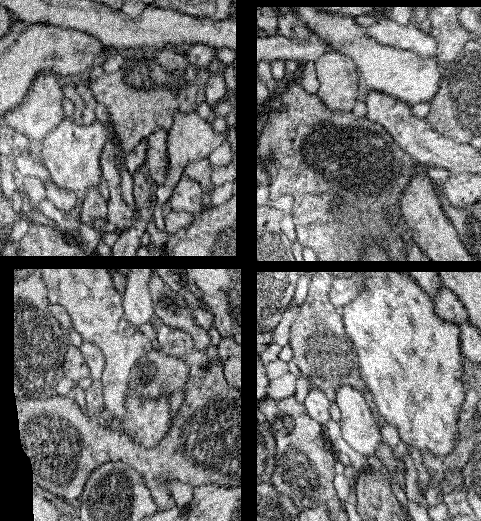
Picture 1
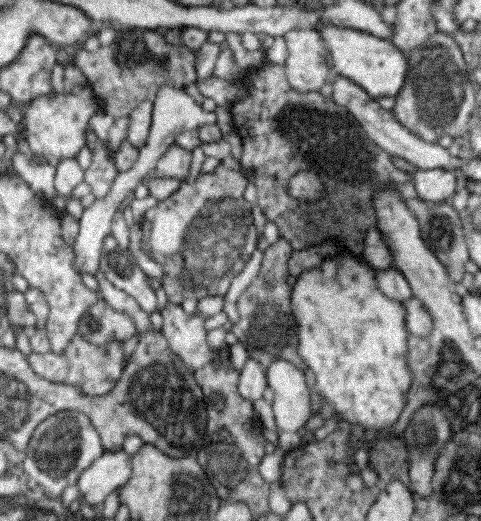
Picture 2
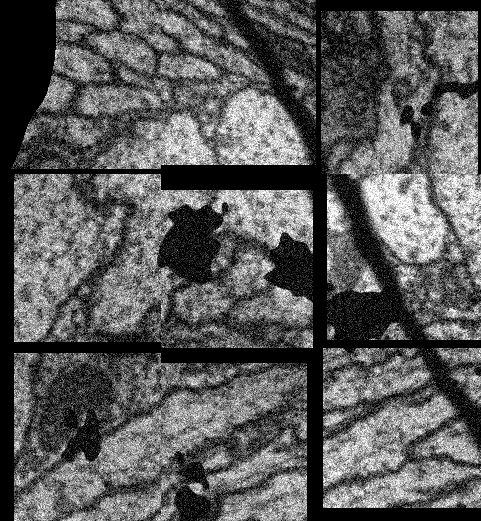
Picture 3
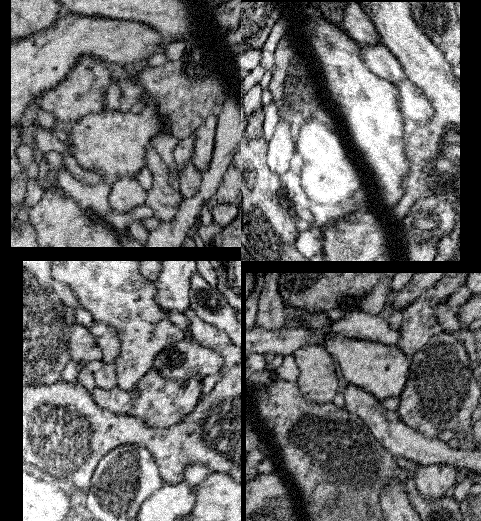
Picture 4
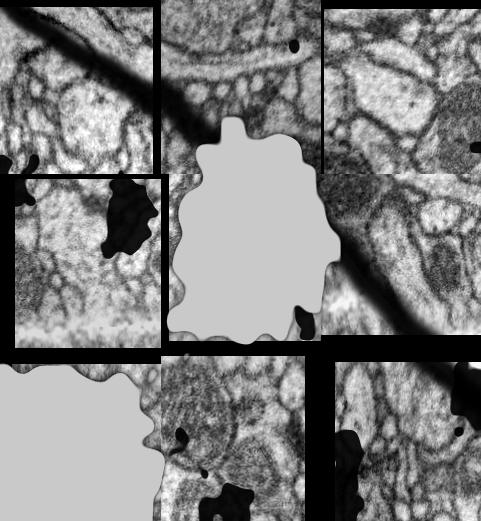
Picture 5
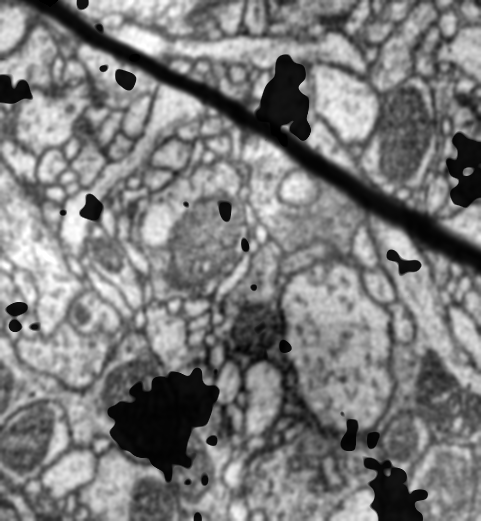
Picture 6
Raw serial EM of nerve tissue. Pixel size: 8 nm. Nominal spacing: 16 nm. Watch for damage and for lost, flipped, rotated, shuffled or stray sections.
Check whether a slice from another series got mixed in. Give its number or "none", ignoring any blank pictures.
3

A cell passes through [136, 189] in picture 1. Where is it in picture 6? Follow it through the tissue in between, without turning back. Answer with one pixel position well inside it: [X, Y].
[121, 145]

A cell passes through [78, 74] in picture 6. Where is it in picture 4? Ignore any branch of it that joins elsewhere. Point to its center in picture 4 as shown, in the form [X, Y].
[133, 93]

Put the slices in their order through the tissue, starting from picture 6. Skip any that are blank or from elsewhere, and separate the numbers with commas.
6, 2, 4, 5, 1

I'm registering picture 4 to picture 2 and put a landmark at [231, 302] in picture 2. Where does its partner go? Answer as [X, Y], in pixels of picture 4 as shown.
[270, 52]

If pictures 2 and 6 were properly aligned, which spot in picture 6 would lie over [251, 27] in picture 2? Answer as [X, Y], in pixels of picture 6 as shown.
[239, 58]

